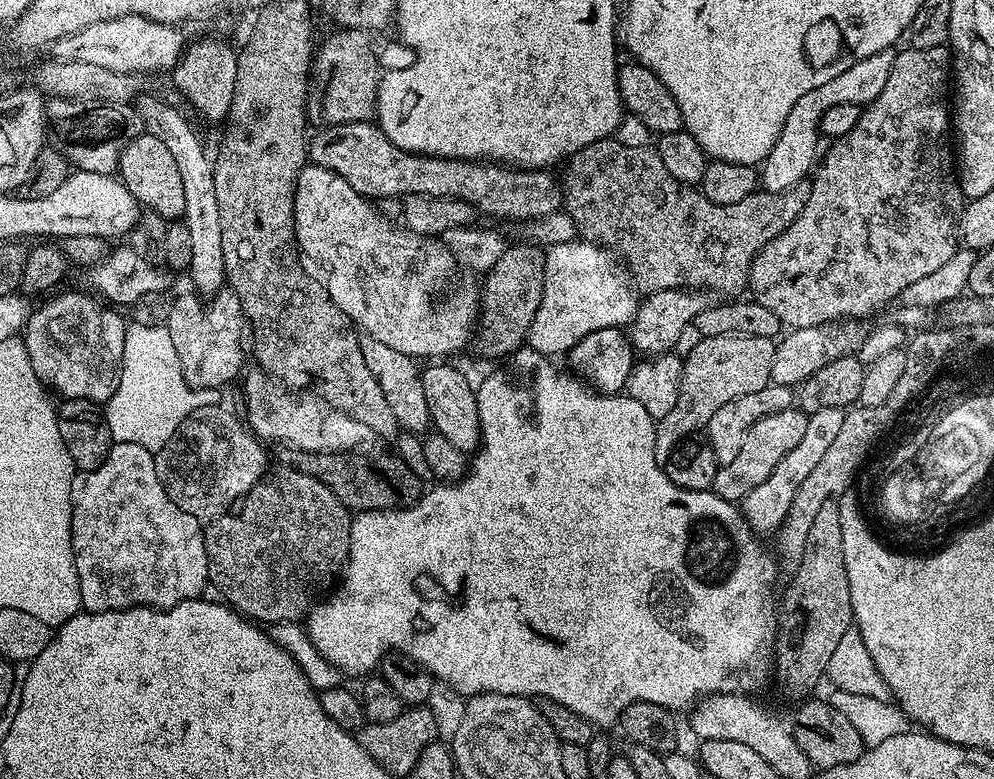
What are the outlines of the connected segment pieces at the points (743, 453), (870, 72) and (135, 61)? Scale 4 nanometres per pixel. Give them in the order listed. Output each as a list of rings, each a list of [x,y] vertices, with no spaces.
[[[793,406],[786,410],[778,410],[778,414],[766,414],[766,418],[758,418],[750,430],[746,430],[746,438],[742,438],[742,450],[738,450],[737,456],[720,465],[714,474],[714,482],[711,491],[723,500],[739,502],[744,499],[754,486],[762,486],[766,478],[770,478],[770,473],[774,471],[774,466],[798,446],[798,441],[806,435],[806,422],[809,413],[800,411],[799,407]]]
[[[890,47],[878,54],[870,54],[866,58],[855,60],[846,70],[842,70],[842,74],[838,74],[838,78],[830,78],[830,82],[825,82],[823,86],[814,86],[814,90],[809,90],[807,94],[802,94],[802,98],[798,98],[794,110],[790,110],[774,146],[768,151],[768,156],[763,162],[763,187],[767,191],[781,192],[784,188],[801,183],[807,177],[804,175],[808,171],[808,175],[813,171],[818,160],[816,143],[822,140],[820,130],[822,114],[826,114],[830,106],[842,106],[842,102],[861,106],[874,102],[874,98],[882,94],[882,86],[886,86],[886,78],[890,78],[890,70],[896,61],[896,54],[897,49]]]
[[[126,16],[120,17],[114,21],[104,21],[104,22],[95,22],[93,25],[86,26],[85,29],[80,32],[76,32],[71,36],[64,36],[62,39],[57,40],[54,44],[51,45],[50,52],[53,52],[55,59],[57,61],[64,61],[66,63],[74,62],[77,60],[78,62],[90,62],[90,66],[104,66],[108,70],[118,71],[122,73],[129,74],[139,74],[138,72],[160,72],[165,68],[165,70],[171,70],[176,67],[177,60],[180,59],[185,47],[186,47],[186,39],[184,40],[184,36],[179,32],[179,27],[173,26],[171,24],[160,24],[158,21],[152,21],[146,19],[143,16]]]

